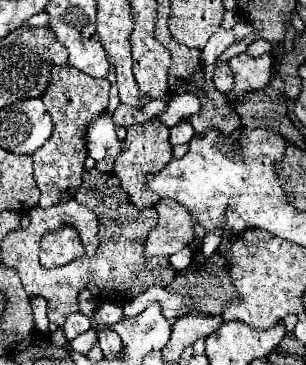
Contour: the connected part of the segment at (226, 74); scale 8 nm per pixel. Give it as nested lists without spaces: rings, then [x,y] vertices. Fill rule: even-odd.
[[[221,62],[221,64],[215,66],[213,82],[215,82],[215,88],[219,92],[223,92],[223,94],[227,94],[231,90],[231,86],[233,86],[233,74],[231,74],[231,70],[229,70],[229,66],[225,62]]]

